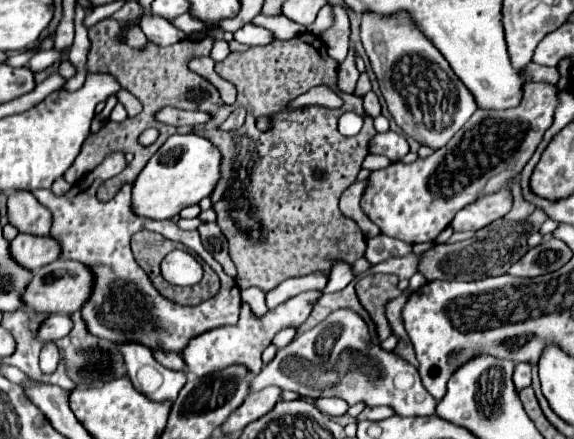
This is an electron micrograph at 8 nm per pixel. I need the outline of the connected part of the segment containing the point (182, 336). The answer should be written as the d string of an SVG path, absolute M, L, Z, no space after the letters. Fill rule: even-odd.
M112 152L90 174L78 180L68 194L54 196L50 190L34 190L34 196L38 198L38 202L42 202L42 206L46 206L52 212L52 236L60 244L60 256L82 262L94 274L92 294L86 300L86 306L82 306L80 310L82 320L86 322L86 330L108 344L120 346L122 342L138 342L142 346L148 346L150 350L166 350L180 354L188 346L188 342L200 336L202 332L238 322L242 304L240 288L234 278L224 274L222 266L202 246L200 234L196 230L180 230L174 220L148 220L134 216L130 208L130 184L124 184L112 200L104 204L98 202L96 188L104 182L104 178L112 178L124 168L124 152ZM140 230L156 230L162 236L174 242L182 242L184 246L196 250L196 254L202 256L202 260L210 264L212 270L218 274L222 284L218 294L210 300L204 300L198 306L182 306L162 296L132 256L130 236Z

